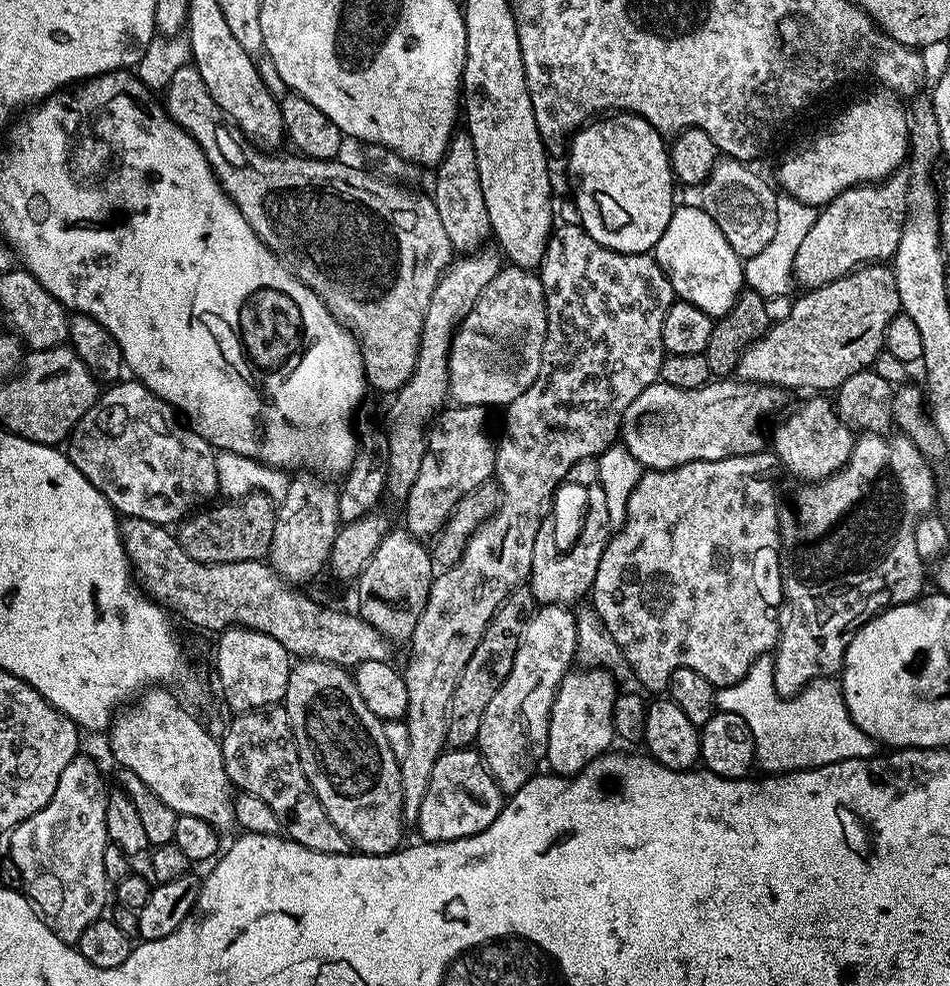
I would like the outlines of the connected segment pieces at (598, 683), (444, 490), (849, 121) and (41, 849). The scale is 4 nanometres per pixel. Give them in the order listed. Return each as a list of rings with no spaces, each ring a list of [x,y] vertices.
[[[584,666],[579,670],[581,672],[576,672],[577,670],[569,671],[568,675],[562,678],[560,689],[556,692],[556,701],[550,710],[550,730],[548,731],[548,754],[546,757],[546,764],[549,764],[549,766],[552,767],[549,769],[558,776],[575,776],[576,773],[581,772],[590,761],[597,760],[598,757],[603,756],[605,752],[609,751],[609,749],[613,747],[612,740],[615,741],[617,739],[617,734],[614,730],[614,702],[618,695],[618,687],[616,688],[616,683],[618,683],[617,677],[609,671],[599,668]]]
[[[467,406],[451,407],[445,407],[432,421],[428,430],[428,452],[422,458],[414,486],[410,486],[408,499],[402,504],[404,520],[408,523],[406,530],[417,538],[435,537],[450,518],[456,503],[470,494],[470,490],[489,483],[496,471],[498,440],[488,429],[487,411]]]
[[[880,90],[877,96],[850,105],[829,128],[822,129],[805,148],[790,153],[781,162],[775,183],[787,195],[795,197],[803,204],[823,206],[848,188],[887,180],[899,169],[896,167],[903,160],[905,163],[910,152],[908,113],[905,105],[900,105],[899,102],[901,103],[895,95]]]
[[[78,754],[62,772],[58,782],[58,790],[54,790],[54,798],[38,814],[32,816],[32,824],[23,820],[16,825],[20,832],[20,852],[12,861],[18,870],[22,870],[22,891],[36,906],[37,912],[44,917],[46,926],[62,938],[62,942],[75,945],[88,926],[105,915],[104,907],[110,904],[110,881],[106,874],[104,855],[110,847],[108,831],[106,830],[106,806],[108,797],[104,780],[96,769],[96,764],[85,754]]]

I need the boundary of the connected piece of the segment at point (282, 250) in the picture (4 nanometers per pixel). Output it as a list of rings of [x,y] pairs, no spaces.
[[[191,63],[182,66],[182,70],[174,70],[174,78],[170,78],[166,89],[168,95],[167,115],[185,132],[190,133],[198,142],[198,146],[206,154],[210,166],[216,172],[216,179],[224,188],[224,193],[236,203],[238,210],[246,218],[246,222],[254,230],[254,234],[260,239],[272,253],[287,264],[295,276],[300,279],[306,287],[314,290],[318,298],[328,308],[333,318],[343,324],[356,338],[360,346],[360,353],[364,359],[364,374],[369,385],[372,384],[380,392],[394,394],[404,383],[412,377],[412,371],[416,368],[416,355],[420,349],[420,331],[424,325],[424,311],[430,306],[430,298],[434,294],[434,286],[438,286],[440,277],[444,275],[445,268],[454,259],[454,249],[450,238],[446,238],[446,229],[442,226],[442,218],[438,218],[438,206],[432,201],[431,195],[420,192],[408,193],[406,189],[399,188],[396,182],[389,182],[379,175],[371,176],[352,164],[343,164],[343,159],[335,160],[310,160],[299,154],[292,156],[272,156],[271,151],[261,150],[253,144],[235,124],[229,122],[223,109],[219,108],[210,98],[210,90],[206,90],[206,82],[202,82],[202,74]]]

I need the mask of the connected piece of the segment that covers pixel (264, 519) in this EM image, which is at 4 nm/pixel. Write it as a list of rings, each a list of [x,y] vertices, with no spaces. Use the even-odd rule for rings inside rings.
[[[265,491],[252,492],[249,496],[239,497],[235,502],[224,502],[221,508],[211,508],[197,511],[179,521],[178,539],[182,550],[186,550],[190,558],[207,564],[221,564],[264,560],[267,557],[276,525],[277,505],[273,497]]]

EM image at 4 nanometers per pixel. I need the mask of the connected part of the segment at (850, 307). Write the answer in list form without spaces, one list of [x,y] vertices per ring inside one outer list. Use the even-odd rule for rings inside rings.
[[[884,262],[865,264],[821,288],[805,291],[792,304],[792,309],[769,327],[768,333],[758,338],[740,356],[735,375],[749,384],[768,384],[775,388],[812,388],[808,390],[835,390],[850,374],[871,369],[880,352],[885,351],[886,326],[901,315],[898,282],[891,267]]]

